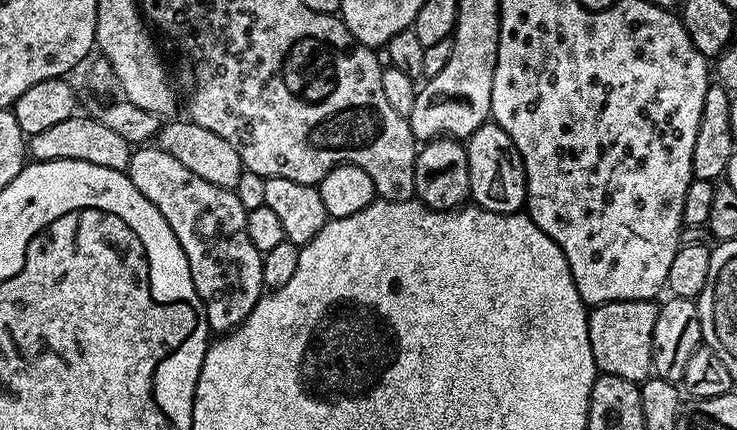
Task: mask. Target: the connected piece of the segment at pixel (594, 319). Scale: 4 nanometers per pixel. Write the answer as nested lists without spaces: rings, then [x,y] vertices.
[[[611,300],[608,304],[595,305],[588,314],[588,337],[597,369],[606,376],[617,376],[637,382],[649,379],[653,375],[654,322],[658,322],[656,300]]]

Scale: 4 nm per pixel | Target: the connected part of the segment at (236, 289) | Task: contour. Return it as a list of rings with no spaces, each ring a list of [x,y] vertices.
[[[155,146],[137,147],[126,175],[144,197],[154,202],[170,230],[174,230],[186,254],[190,278],[194,278],[194,290],[198,290],[209,329],[227,334],[237,328],[265,291],[262,253],[246,234],[248,213],[239,195],[233,189],[212,185],[198,174],[190,174],[182,162],[174,162],[170,154]]]

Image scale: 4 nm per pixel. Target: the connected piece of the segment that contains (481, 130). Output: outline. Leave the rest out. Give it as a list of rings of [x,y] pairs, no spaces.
[[[495,122],[478,126],[472,136],[467,137],[468,169],[470,170],[470,196],[475,207],[495,212],[518,212],[525,207],[526,170],[518,146]]]

